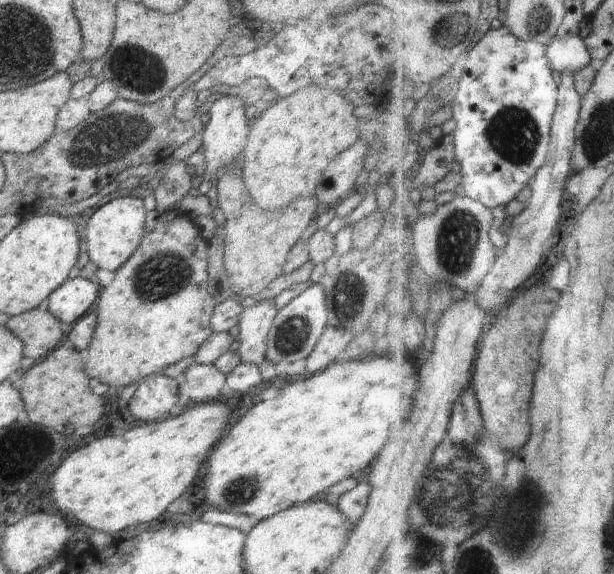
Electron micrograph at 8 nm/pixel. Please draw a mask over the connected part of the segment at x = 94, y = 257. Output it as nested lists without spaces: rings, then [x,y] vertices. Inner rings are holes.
[[[118,196],[114,200],[102,205],[96,209],[95,213],[85,223],[86,238],[85,243],[82,244],[86,253],[88,253],[90,264],[95,264],[99,269],[106,269],[107,271],[116,271],[129,257],[138,249],[143,236],[146,234],[144,229],[144,220],[146,215],[144,203],[140,198],[131,196]]]

